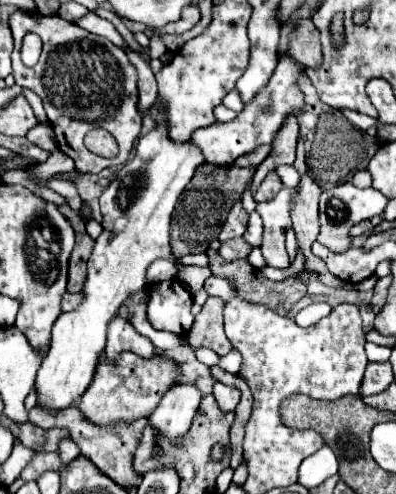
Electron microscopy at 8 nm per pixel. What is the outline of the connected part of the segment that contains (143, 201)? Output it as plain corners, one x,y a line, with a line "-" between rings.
157,121
157,129
153,133
147,133
145,137
141,137
137,141
135,147
135,157
131,161
127,161
121,171
117,173
117,177
109,183
109,187
103,191
101,195
101,213
103,213
103,233
97,237
93,253
89,257
87,263
87,281
83,287
85,293
85,301
71,313
63,313
59,315
59,319
53,325
53,345
49,349
49,355
45,357
43,365
37,371
35,377
35,391
37,391
37,405
49,413
57,413
63,411
71,405
75,405
81,395
87,391
87,387
91,385
93,377
95,377
95,369
99,365
99,357
105,351
107,345
107,329
111,319
117,315
119,307
133,297
135,293
139,293
145,285
145,273
147,267
155,261
155,259
171,259
177,263
179,269
183,269
185,265
171,253
169,247
169,229
171,229
171,215
175,209
175,203
179,199
179,195
183,193
183,189
187,187
187,183
191,181
195,169
203,163
203,153
191,145
191,143
173,143
167,135
165,123

